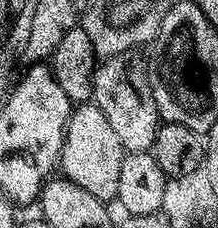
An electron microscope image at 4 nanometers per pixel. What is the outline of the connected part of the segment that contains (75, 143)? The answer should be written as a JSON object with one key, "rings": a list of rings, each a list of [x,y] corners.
{"rings":[[[82,103],[71,112],[66,121],[66,137],[62,140],[60,173],[66,180],[76,183],[76,187],[84,187],[84,191],[96,195],[96,199],[110,203],[117,198],[120,187],[120,167],[127,152],[123,149],[120,139],[112,131],[108,119],[104,119],[104,111],[100,111],[93,103]]]}

